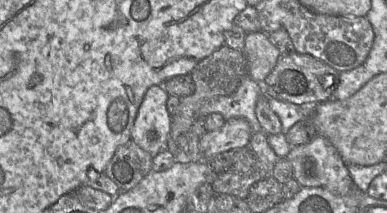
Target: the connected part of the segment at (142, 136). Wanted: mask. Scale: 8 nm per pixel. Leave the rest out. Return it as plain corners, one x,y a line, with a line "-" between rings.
160,84
145,93
132,128
131,139
153,157
167,149
171,116
167,110
168,93

